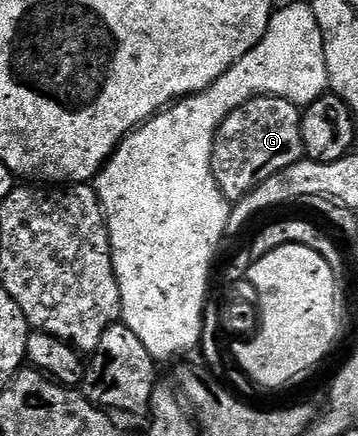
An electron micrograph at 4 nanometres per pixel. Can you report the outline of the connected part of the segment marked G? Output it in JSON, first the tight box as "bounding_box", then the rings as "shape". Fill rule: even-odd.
{"bounding_box":[211,95,303,199],"shape":[[[254,95],[223,121],[213,142],[211,173],[226,199],[241,199],[267,181],[267,177],[275,177],[279,169],[287,169],[287,165],[295,165],[295,161],[303,158],[301,113],[302,108],[286,99]]]}

